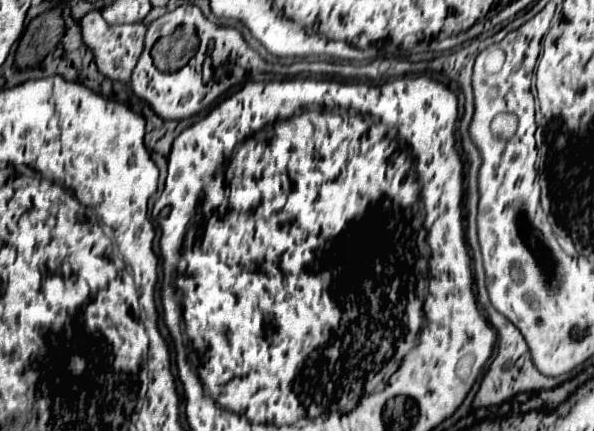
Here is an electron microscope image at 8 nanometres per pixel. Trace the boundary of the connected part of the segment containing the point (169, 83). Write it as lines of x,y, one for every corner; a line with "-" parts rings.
156,19
156,21
152,21
152,23
148,25
146,39
144,39
144,51
142,51
142,55
140,55
140,59
138,59
136,67
134,67
134,71
132,71
130,85
132,85
132,93
134,93
136,97
144,99
144,101
154,109
154,113
156,113
158,117
162,117
162,119
176,119
176,121
178,121
178,119
186,119
188,115
200,111
196,101
204,99
206,89
202,87
202,95
198,95
198,91
194,93
192,87
188,89
188,81
198,81
198,79
200,79
198,69
188,69
188,71
182,69
182,71
178,71
178,73
160,73
158,69
154,69
152,57
150,57
150,49
152,49
152,45
154,45
154,41
160,37
160,25
158,25
160,21
162,21
162,19

